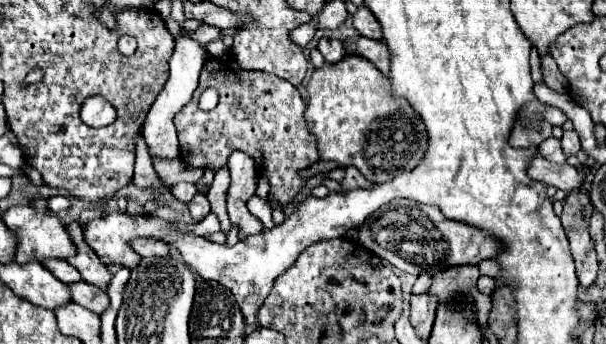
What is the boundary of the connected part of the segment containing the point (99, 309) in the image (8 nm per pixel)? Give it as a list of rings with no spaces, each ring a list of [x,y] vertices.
[[[75,281],[75,283],[69,283],[69,293],[71,293],[71,299],[79,305],[83,305],[85,309],[93,311],[93,313],[103,313],[109,305],[109,297],[103,289],[99,289],[97,285],[91,285],[87,281]]]

